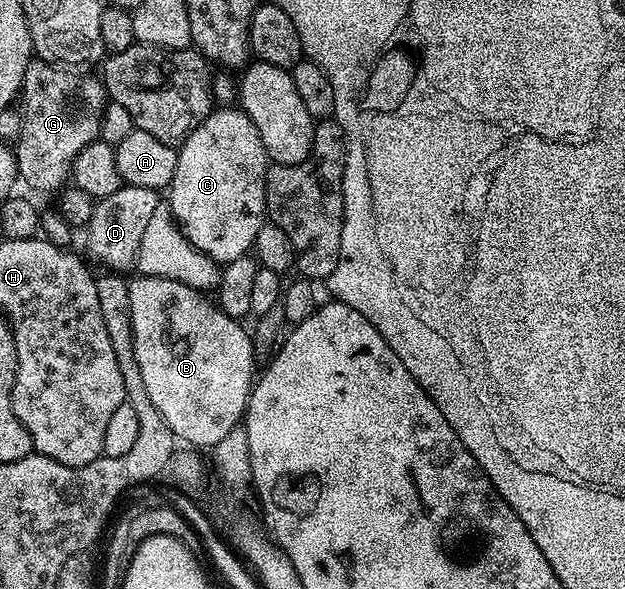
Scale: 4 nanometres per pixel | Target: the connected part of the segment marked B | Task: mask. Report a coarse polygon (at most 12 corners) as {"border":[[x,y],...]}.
{"border":[[129,282],[134,357],[181,444],[243,420],[253,336],[205,292]]}

